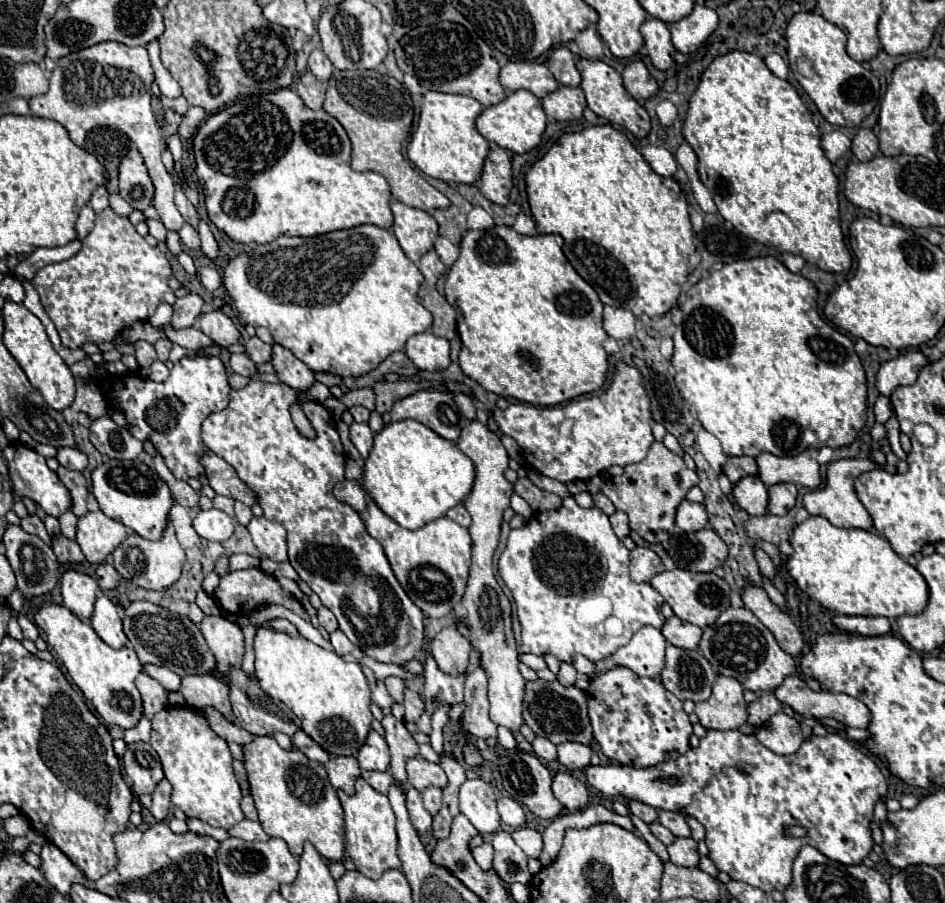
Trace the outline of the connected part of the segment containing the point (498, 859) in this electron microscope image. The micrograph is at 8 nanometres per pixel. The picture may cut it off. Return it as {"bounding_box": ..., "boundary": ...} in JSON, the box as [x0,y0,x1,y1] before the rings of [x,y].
{"bounding_box":[492,832,530,884],"boundary":[[[494,832],[492,836],[494,846],[494,872],[506,882],[506,884],[528,884],[530,872],[528,872],[528,856],[522,852],[522,848],[514,842],[510,832]]]}

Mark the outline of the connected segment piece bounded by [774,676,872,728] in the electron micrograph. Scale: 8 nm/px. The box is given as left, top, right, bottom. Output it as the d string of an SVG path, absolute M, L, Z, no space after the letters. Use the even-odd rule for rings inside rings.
M798 676L786 678L778 690L774 690L776 698L782 704L790 704L802 716L814 718L836 718L852 728L866 728L870 724L870 710L860 700L848 694L834 692L814 692L806 686L806 682Z

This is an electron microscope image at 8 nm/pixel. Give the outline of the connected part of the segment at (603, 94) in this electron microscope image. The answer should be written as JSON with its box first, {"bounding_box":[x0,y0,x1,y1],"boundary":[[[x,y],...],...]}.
{"bounding_box":[576,58,650,140],"boundary":[[[580,58],[580,60],[576,62],[576,66],[578,66],[580,74],[582,74],[582,84],[580,84],[580,88],[582,88],[584,94],[586,94],[588,108],[590,108],[594,114],[610,120],[612,124],[618,124],[618,126],[626,128],[626,130],[632,132],[638,140],[646,138],[648,132],[650,132],[650,116],[648,116],[648,112],[626,92],[626,88],[622,86],[622,76],[620,76],[612,66],[600,62],[600,60]]]}

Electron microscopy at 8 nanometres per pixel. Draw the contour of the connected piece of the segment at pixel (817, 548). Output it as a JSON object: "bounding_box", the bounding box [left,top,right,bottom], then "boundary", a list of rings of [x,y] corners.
{"bounding_box":[786,516,928,618],"boundary":[[[810,516],[802,524],[798,524],[790,536],[790,544],[794,554],[786,562],[788,574],[794,578],[798,588],[806,592],[810,598],[818,600],[824,608],[848,614],[848,616],[886,616],[898,618],[902,614],[920,614],[928,604],[928,584],[924,576],[902,560],[890,546],[886,538],[876,534],[874,530],[856,530],[856,528],[838,528],[832,526],[822,516]]]}

